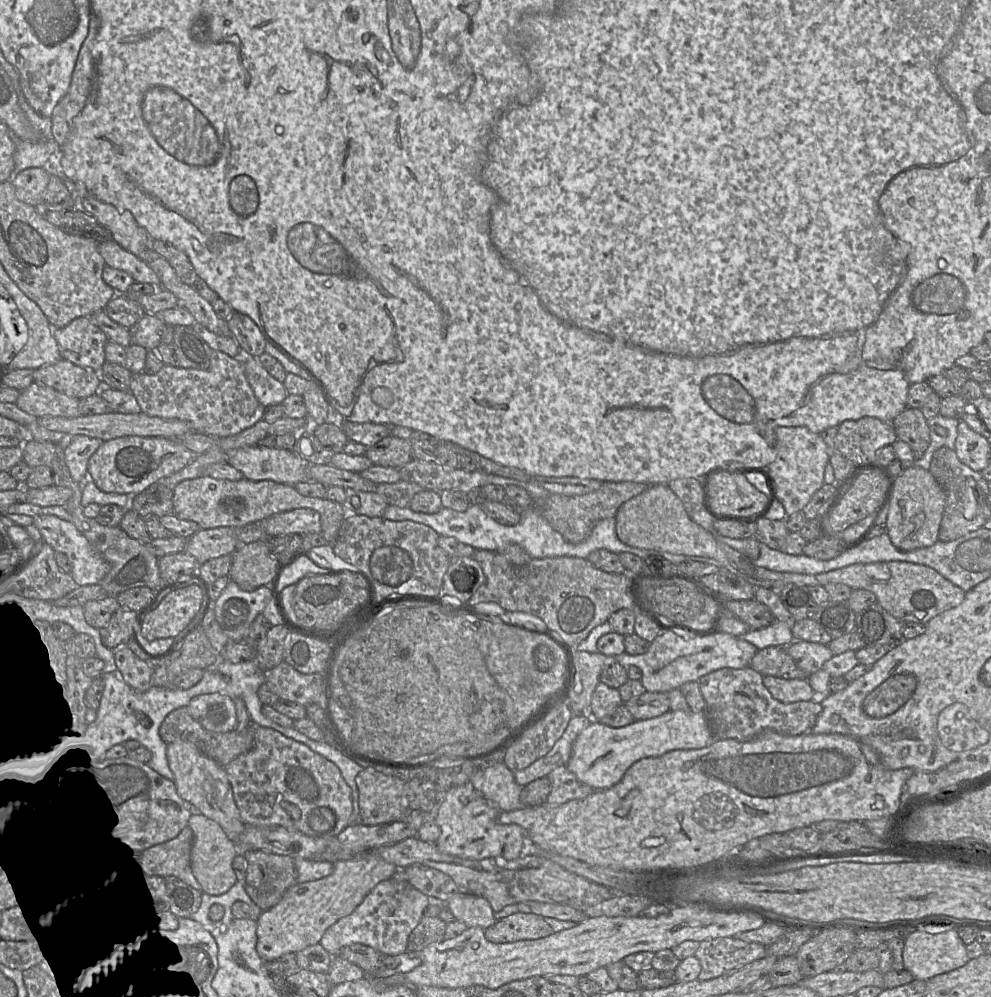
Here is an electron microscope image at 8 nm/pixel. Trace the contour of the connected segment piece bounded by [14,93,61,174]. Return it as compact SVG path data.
M23 93L19 94L19 104L32 124L41 134L39 141L16 139L14 153L14 174L30 167L52 167L61 146L53 137L51 117L40 117L29 105Z

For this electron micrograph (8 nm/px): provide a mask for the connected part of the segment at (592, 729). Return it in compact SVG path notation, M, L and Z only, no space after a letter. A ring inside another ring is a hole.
M669 710L661 716L636 720L620 728L613 728L594 720L576 738L566 767L580 782L594 790L603 790L617 784L625 772L642 758L658 757L674 750L704 748L713 740L714 736L705 712Z

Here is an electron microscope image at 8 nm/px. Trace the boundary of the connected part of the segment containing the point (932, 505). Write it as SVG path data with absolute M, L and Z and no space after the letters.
M913 465L895 478L886 520L887 533L899 550L912 551L929 547L939 538L939 528L946 504L945 492L929 470Z

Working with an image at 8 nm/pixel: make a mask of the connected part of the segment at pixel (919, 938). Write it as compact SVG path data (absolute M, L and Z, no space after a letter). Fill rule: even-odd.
M957 927L940 928L936 932L932 929L915 929L905 940L902 957L904 969L908 970L914 979L924 981L958 969L969 961L966 945L959 937Z

